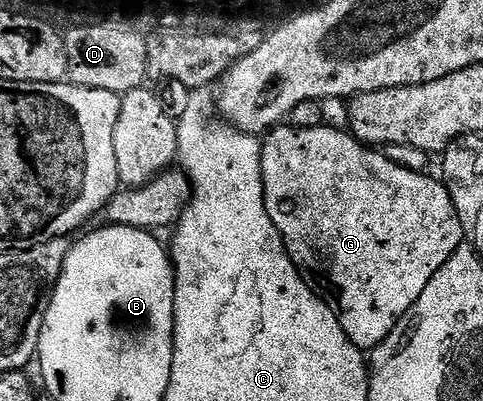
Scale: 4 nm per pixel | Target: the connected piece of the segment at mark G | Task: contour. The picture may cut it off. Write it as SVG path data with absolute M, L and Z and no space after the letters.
M278 125L264 136L261 144L261 176L263 177L263 189L265 190L265 208L271 213L271 221L275 221L275 229L279 229L281 240L285 242L285 252L291 257L291 261L297 266L297 272L301 280L318 295L322 301L335 313L339 325L343 325L343 333L362 352L372 352L395 329L395 325L419 301L419 293L427 289L427 281L439 273L439 269L449 260L455 249L463 246L465 231L457 216L457 210L453 204L453 196L449 194L448 187L440 178L432 179L429 173L412 171L395 161L391 161L380 150L363 144L354 139L348 130L338 129L333 125L322 125L315 129L299 129L288 125Z

